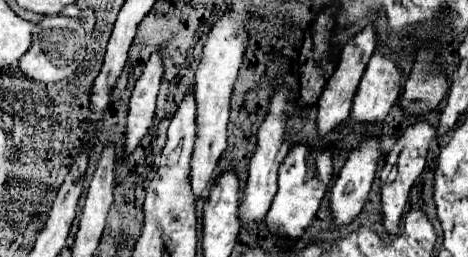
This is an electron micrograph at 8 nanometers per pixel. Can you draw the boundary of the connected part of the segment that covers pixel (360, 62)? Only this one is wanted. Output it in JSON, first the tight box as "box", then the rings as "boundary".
{"box":[317,26,377,134],"boundary":[[[365,26],[361,32],[357,32],[345,46],[343,46],[343,52],[339,56],[339,62],[337,62],[337,68],[333,72],[333,76],[327,80],[327,86],[323,90],[323,96],[319,98],[319,116],[317,116],[317,126],[319,126],[319,134],[327,134],[331,132],[339,122],[347,120],[349,118],[349,112],[351,112],[351,104],[353,104],[353,98],[355,98],[355,92],[357,92],[357,86],[359,86],[359,80],[367,68],[367,62],[373,54],[377,46],[377,36],[375,36],[375,26]]]}

